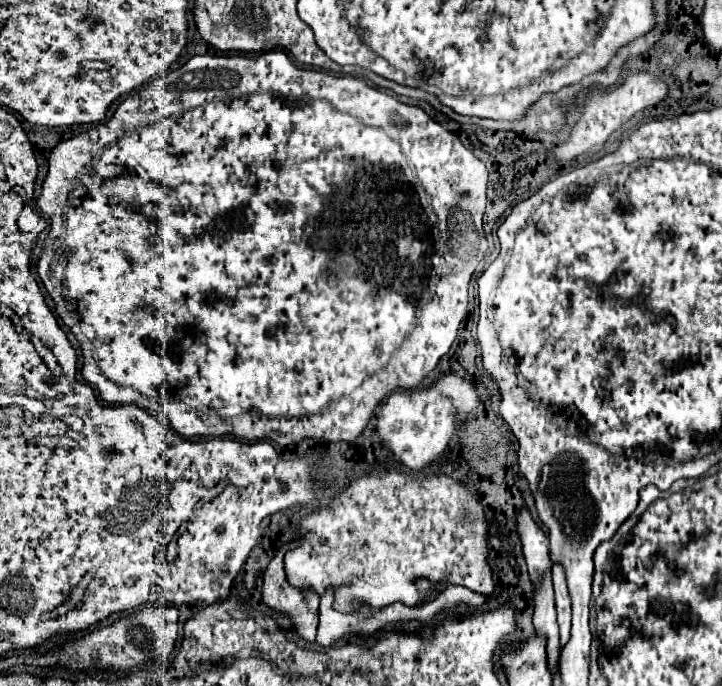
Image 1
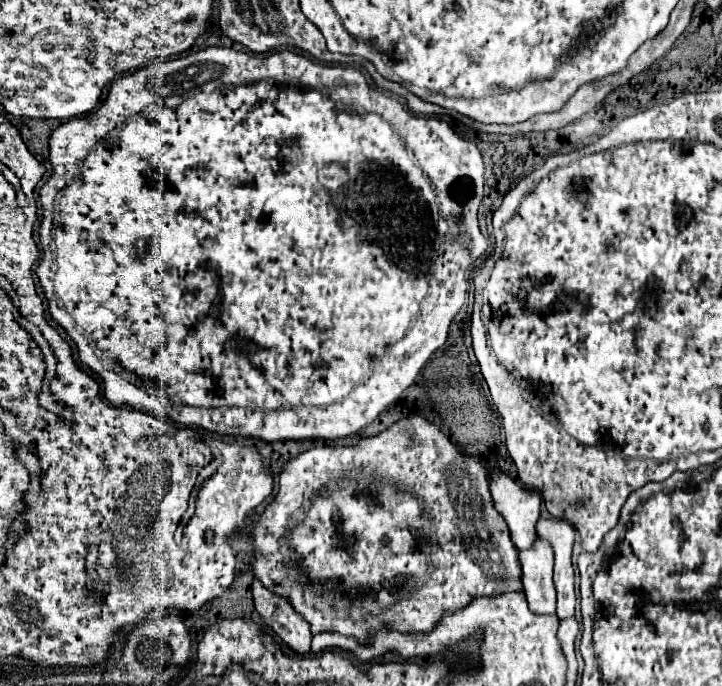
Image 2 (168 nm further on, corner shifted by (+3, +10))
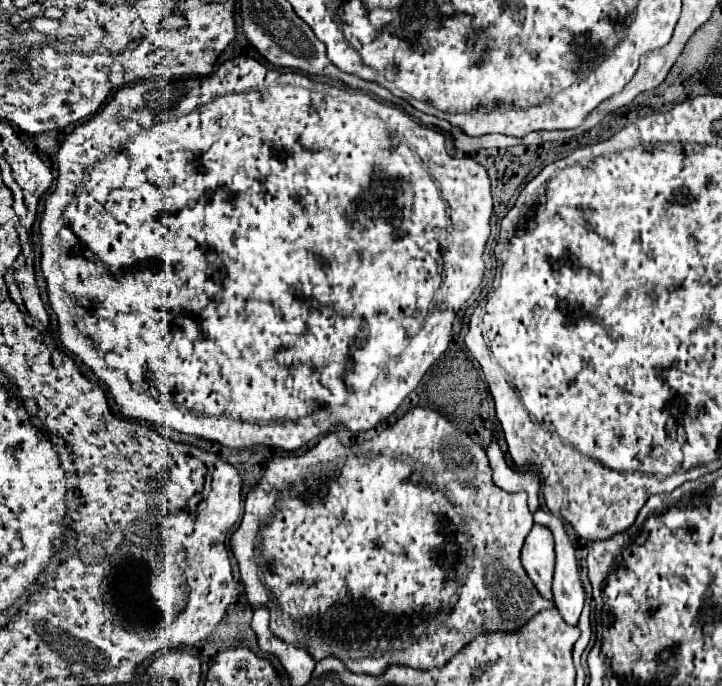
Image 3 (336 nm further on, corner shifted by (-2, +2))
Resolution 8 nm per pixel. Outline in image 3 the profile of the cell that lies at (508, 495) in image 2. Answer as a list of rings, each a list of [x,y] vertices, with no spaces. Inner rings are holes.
[[[492,442],[488,446],[486,454],[490,460],[490,468],[494,470],[494,474],[492,474],[494,484],[506,492],[526,492],[528,494],[528,508],[534,514],[540,506],[540,480],[538,480],[538,476],[534,472],[510,468],[496,442]]]

